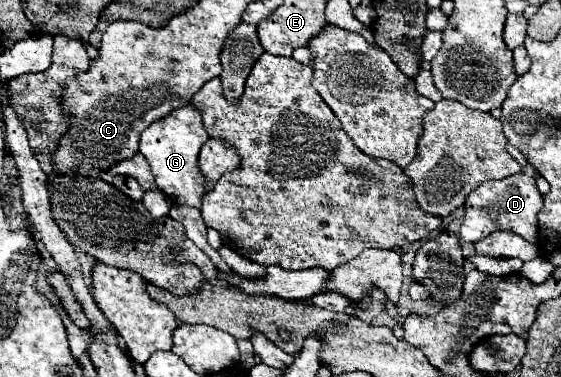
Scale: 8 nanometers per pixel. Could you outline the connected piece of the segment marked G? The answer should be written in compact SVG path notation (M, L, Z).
M187 103L179 111L171 111L165 119L153 121L143 131L139 151L147 157L151 171L157 179L157 185L173 203L181 203L197 209L201 207L201 197L205 193L205 187L203 187L203 177L197 163L197 155L207 139L209 135L203 127L201 111L193 103Z

